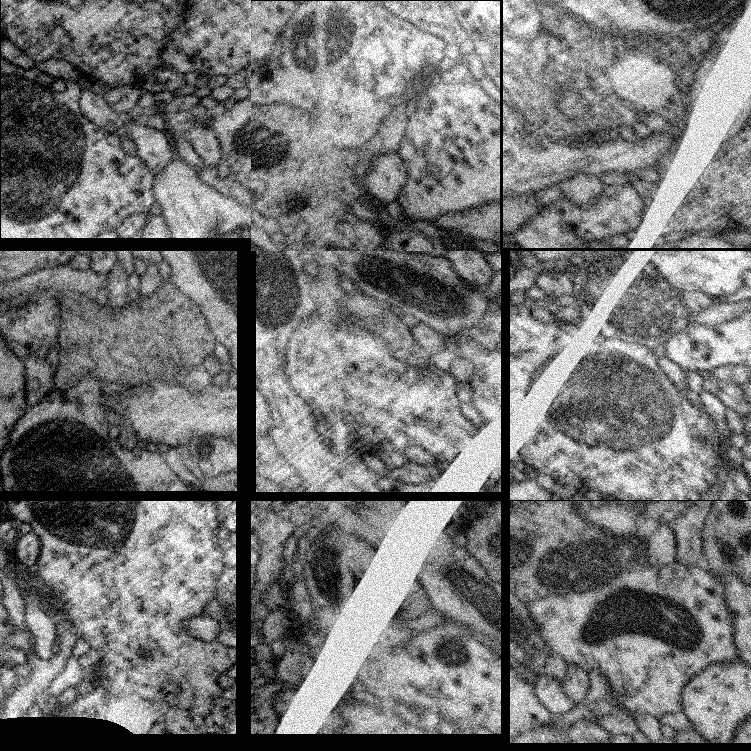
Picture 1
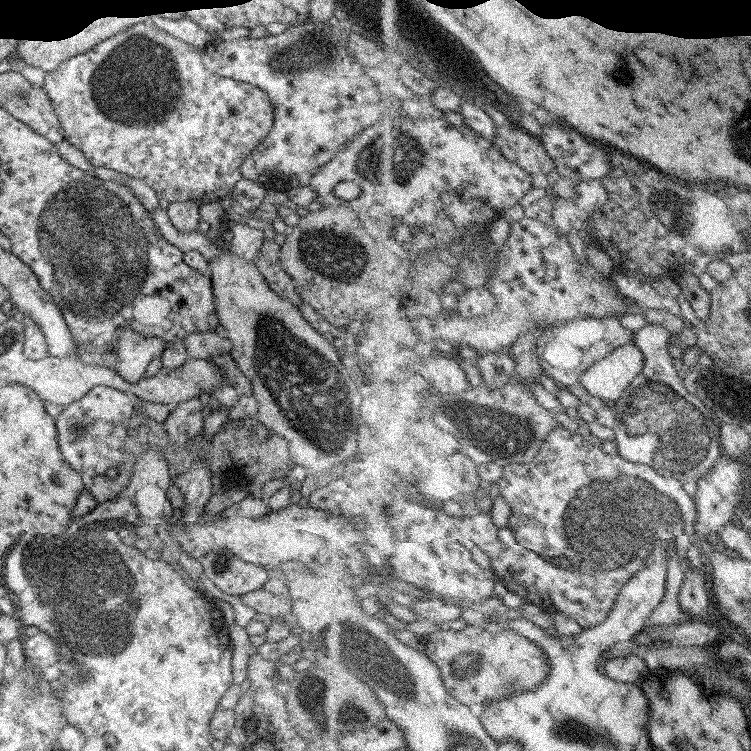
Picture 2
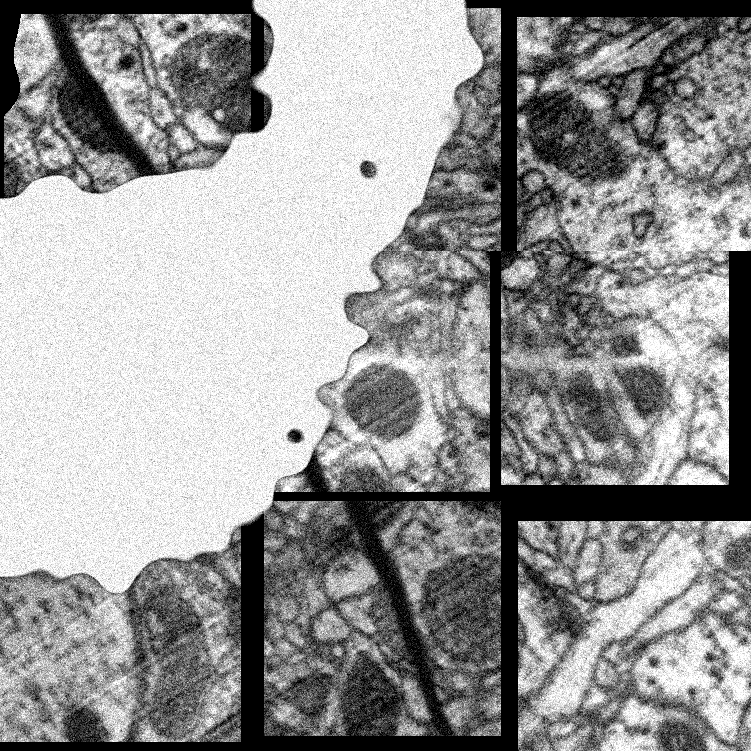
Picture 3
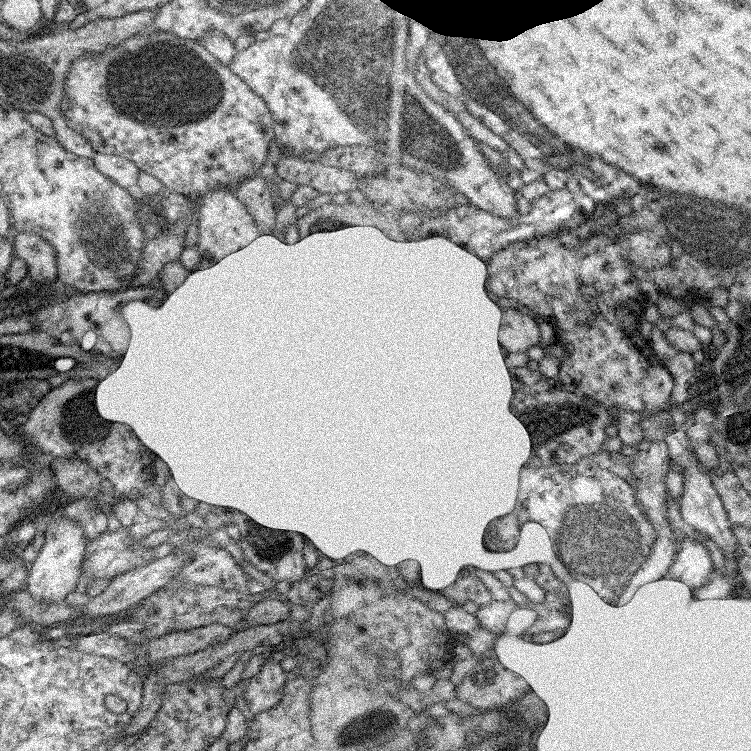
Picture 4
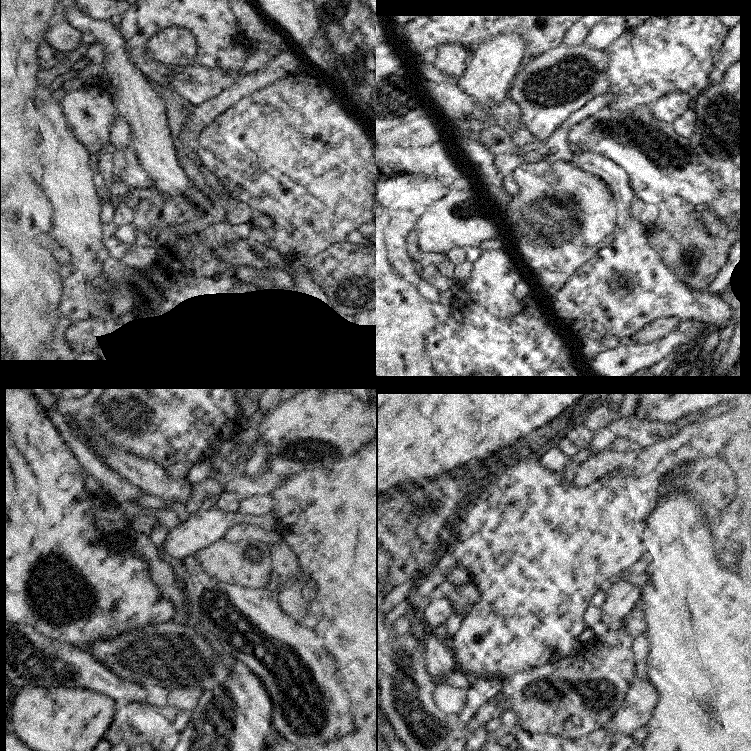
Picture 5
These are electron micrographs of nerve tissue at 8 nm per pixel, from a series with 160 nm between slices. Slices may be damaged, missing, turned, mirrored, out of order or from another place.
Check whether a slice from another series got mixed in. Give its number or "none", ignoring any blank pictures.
none

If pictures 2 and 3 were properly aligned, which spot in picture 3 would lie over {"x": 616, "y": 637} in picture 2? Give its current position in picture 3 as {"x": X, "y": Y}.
{"x": 590, "y": 677}

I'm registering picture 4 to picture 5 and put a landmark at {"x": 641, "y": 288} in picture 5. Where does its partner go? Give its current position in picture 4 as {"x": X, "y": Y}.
{"x": 70, "y": 419}

